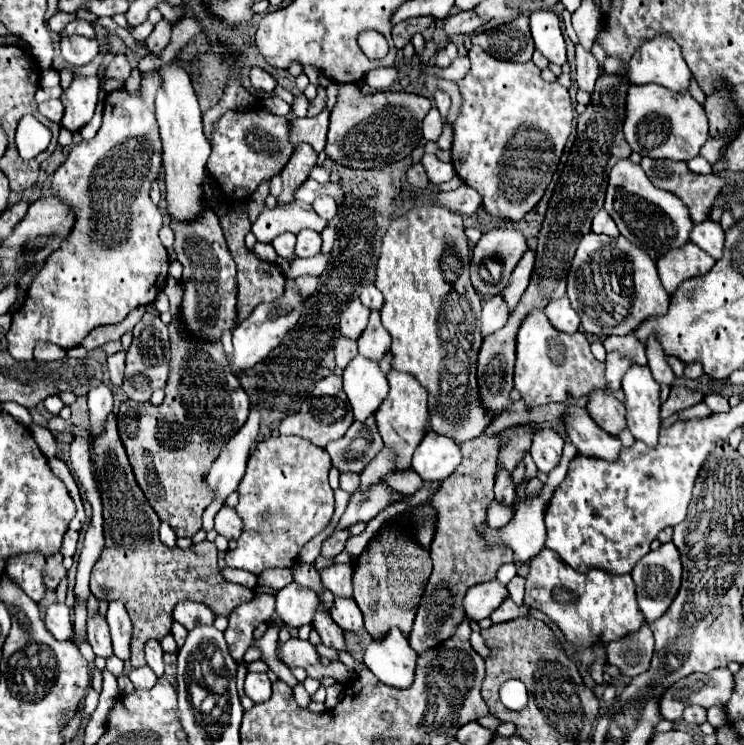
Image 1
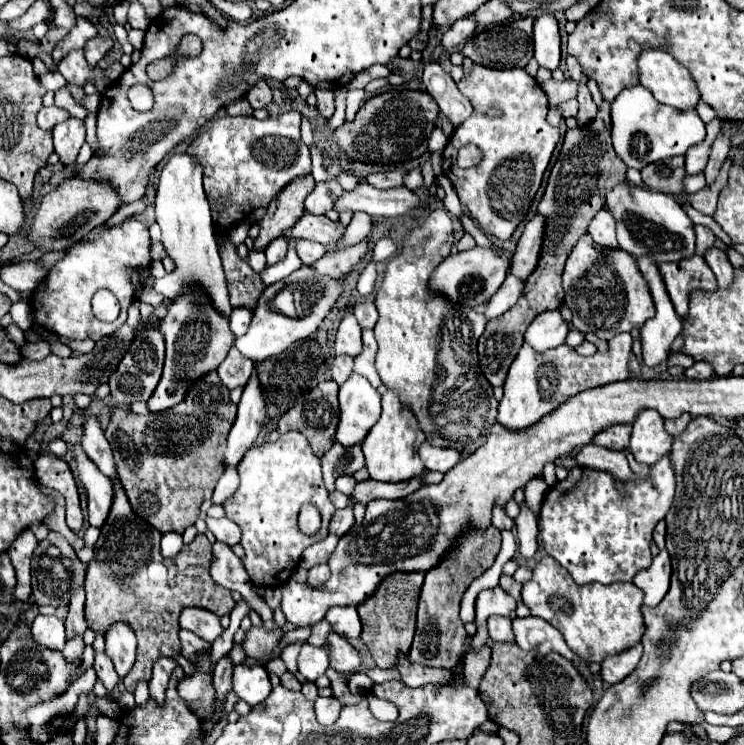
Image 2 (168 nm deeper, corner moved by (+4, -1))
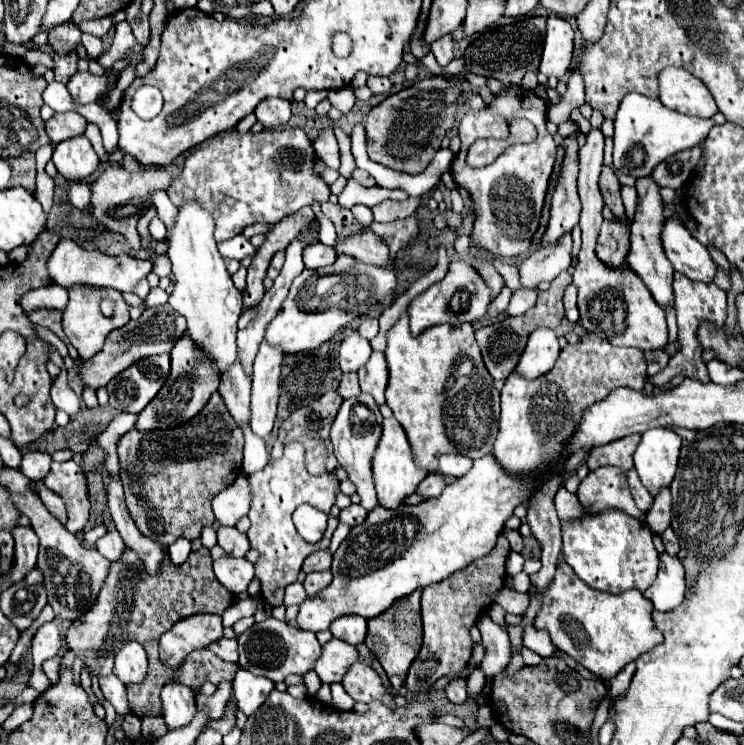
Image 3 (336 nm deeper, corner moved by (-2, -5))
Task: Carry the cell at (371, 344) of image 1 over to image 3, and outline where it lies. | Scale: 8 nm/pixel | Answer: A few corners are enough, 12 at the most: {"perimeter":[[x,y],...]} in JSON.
{"perimeter":[[372,353],[358,369],[360,389],[384,405],[388,367],[384,353]]}

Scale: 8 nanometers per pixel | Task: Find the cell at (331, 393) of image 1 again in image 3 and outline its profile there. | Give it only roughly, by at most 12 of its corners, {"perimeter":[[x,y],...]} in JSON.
{"perimeter":[[328,391],[292,411],[278,441],[304,445],[312,475],[336,469],[332,425],[344,399]]}

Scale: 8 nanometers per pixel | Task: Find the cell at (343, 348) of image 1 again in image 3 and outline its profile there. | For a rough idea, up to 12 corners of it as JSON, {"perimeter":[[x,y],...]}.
{"perimeter":[[356,373],[342,375],[338,393],[342,399],[360,395]]}

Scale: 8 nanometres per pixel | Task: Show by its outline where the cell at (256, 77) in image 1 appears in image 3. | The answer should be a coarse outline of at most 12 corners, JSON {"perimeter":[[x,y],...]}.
{"perimeter":[[278,97],[264,99],[256,117],[264,131],[286,125],[290,103]]}

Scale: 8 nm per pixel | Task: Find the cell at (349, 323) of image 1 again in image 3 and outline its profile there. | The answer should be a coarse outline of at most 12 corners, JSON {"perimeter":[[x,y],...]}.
{"perimeter":[[356,331],[340,345],[340,369],[358,371],[372,347]]}

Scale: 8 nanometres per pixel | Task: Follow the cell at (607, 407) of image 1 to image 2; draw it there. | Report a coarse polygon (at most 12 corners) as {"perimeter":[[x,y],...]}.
{"perimeter":[[616,423],[592,441],[608,449],[626,449],[630,425]]}

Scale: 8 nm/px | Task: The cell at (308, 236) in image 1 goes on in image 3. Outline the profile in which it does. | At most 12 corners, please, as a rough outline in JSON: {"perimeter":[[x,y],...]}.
{"perimeter":[[322,243],[304,249],[306,269],[332,265],[336,251]]}

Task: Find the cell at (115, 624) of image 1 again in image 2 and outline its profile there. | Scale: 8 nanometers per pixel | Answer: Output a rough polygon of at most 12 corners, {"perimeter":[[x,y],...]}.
{"perimeter":[[128,623],[106,631],[106,653],[120,677],[136,659],[136,635]]}

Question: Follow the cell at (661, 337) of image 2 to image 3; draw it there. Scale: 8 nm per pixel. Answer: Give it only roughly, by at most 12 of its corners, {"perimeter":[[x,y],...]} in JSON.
{"perimeter":[[636,179],[630,269],[660,307],[674,303],[662,251],[664,205],[654,179]]}

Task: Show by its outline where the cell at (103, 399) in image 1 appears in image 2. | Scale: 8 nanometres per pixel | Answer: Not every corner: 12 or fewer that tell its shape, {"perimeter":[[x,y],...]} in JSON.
{"perimeter":[[96,415],[84,419],[82,447],[106,477],[114,477],[112,447]]}

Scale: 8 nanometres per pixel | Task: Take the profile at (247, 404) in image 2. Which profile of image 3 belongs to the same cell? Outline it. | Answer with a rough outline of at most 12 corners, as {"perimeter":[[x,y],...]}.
{"perimeter":[[260,343],[252,375],[252,431],[274,427],[282,347]]}

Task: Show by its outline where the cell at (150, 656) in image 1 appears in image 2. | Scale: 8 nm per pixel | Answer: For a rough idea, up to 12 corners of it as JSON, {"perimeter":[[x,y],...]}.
{"perimeter":[[158,657],[152,667],[150,695],[162,703],[176,661]]}

